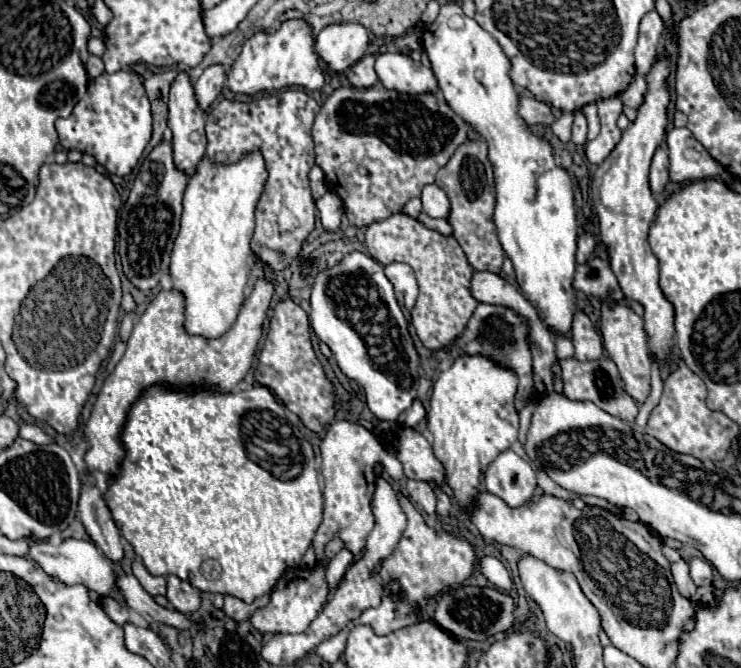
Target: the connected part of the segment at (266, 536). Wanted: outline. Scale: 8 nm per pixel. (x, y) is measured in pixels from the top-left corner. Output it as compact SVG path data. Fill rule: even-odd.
M151 386L141 394L141 398L131 406L125 430L123 430L123 444L127 456L121 464L121 474L109 484L105 494L107 506L113 514L113 520L121 524L123 538L135 548L135 552L143 558L145 568L155 576L169 576L175 574L181 580L187 580L191 586L199 588L201 592L213 594L229 594L243 602L253 602L255 598L271 592L277 580L289 570L299 568L303 562L305 552L311 548L315 532L323 522L323 494L319 486L319 470L315 466L315 454L309 442L299 442L293 434L293 428L287 420L285 408L279 406L275 396L265 386L255 386L245 392L237 394L221 394L213 388L201 388L195 392L185 390L167 390L163 386Z

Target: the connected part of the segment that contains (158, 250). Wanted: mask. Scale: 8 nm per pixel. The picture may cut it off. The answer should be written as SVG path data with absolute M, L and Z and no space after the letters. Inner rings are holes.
M161 142L143 160L135 184L131 188L129 200L121 210L121 218L117 224L117 232L119 232L117 252L121 256L121 264L127 280L143 292L155 290L163 270L169 268L173 240L179 232L181 200L185 186L187 186L187 176L173 166L171 144Z

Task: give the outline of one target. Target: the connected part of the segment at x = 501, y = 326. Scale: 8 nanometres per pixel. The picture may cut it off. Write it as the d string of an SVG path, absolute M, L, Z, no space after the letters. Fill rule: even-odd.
M479 304L477 310L473 312L467 328L463 334L457 338L457 350L453 350L449 356L459 356L459 354L485 354L499 362L501 366L509 366L517 372L519 376L519 390L515 398L517 410L525 406L525 402L533 396L533 372L531 372L531 352L527 346L527 334L529 326L527 322L517 316L513 310L503 308L503 306L491 306L491 304Z

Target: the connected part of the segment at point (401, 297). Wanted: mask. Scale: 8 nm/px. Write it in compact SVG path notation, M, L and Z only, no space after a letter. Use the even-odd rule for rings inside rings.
M389 264L389 266L385 266L385 276L393 284L399 304L405 306L407 310L411 310L415 300L417 300L417 294L419 294L417 278L415 278L411 266L407 266L407 264Z

